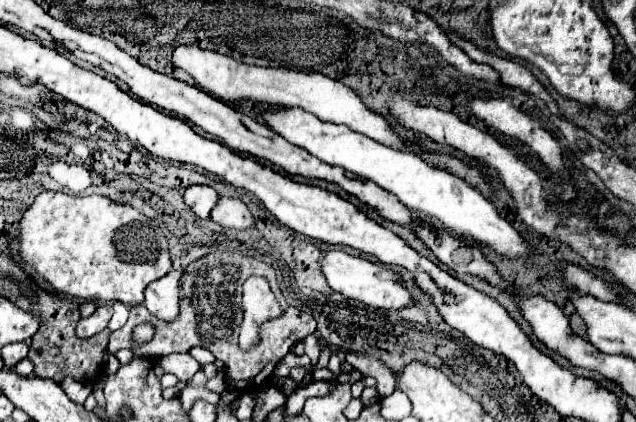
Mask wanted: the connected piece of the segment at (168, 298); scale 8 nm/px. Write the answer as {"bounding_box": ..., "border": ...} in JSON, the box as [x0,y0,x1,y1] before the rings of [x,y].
{"bounding_box":[145,270,181,320],"border":[[[171,270],[163,278],[151,282],[145,288],[145,306],[147,310],[161,318],[161,320],[173,320],[179,314],[179,278],[181,270]]]}

